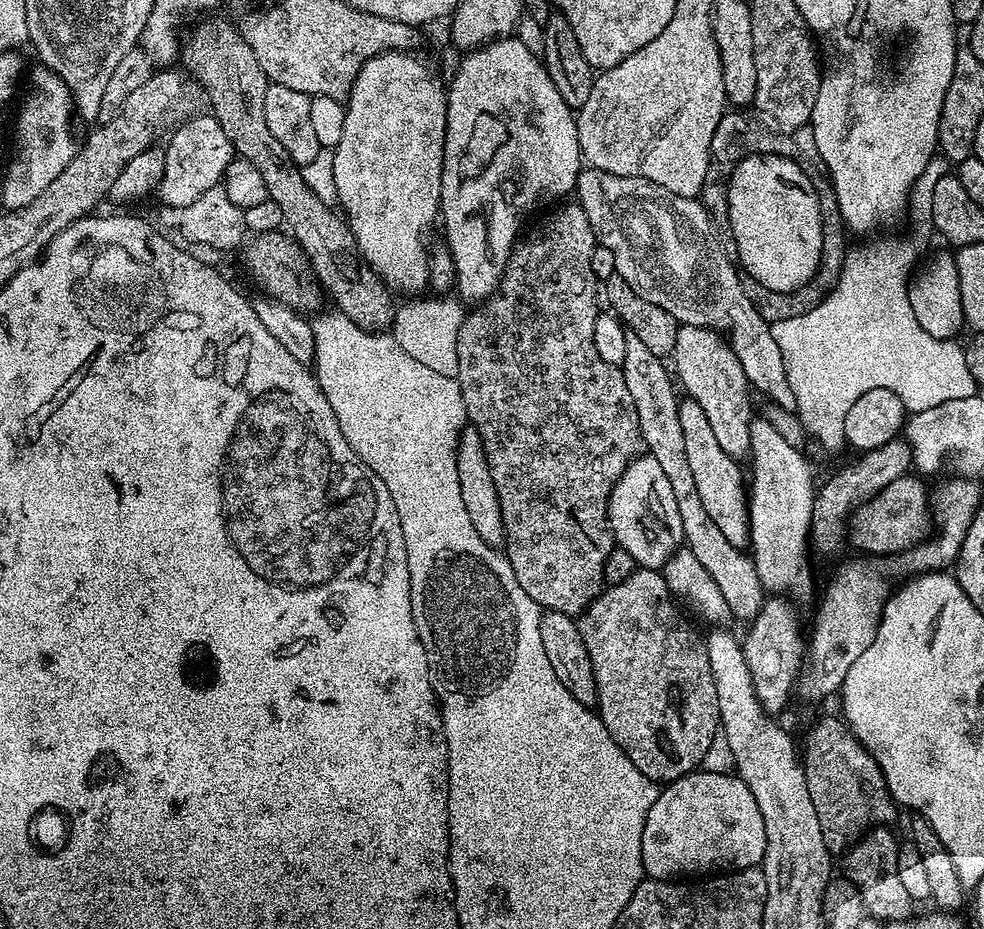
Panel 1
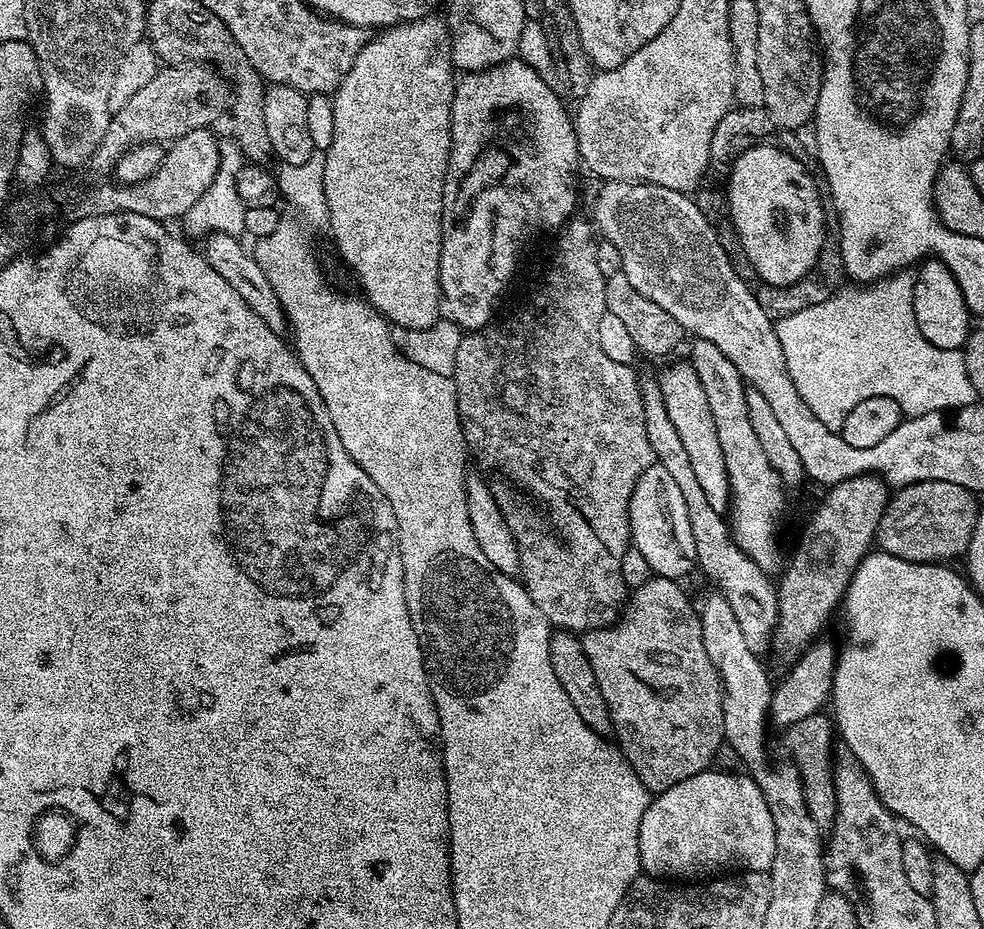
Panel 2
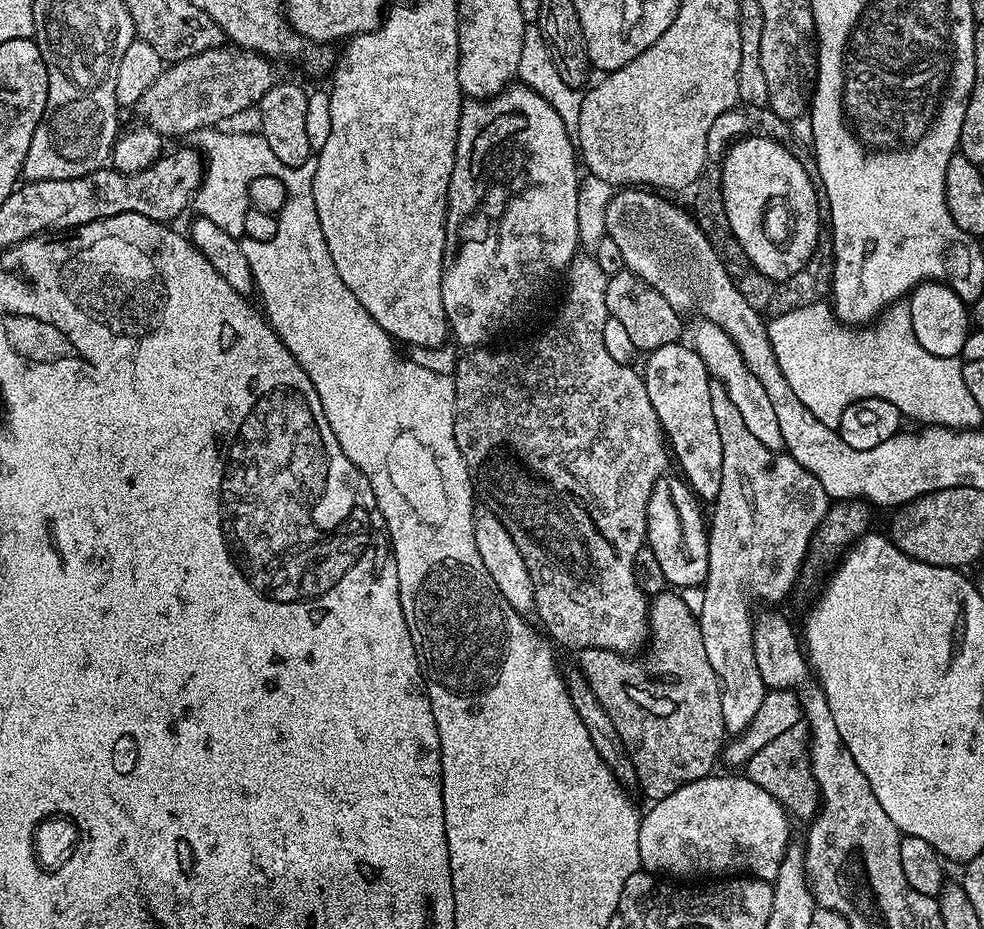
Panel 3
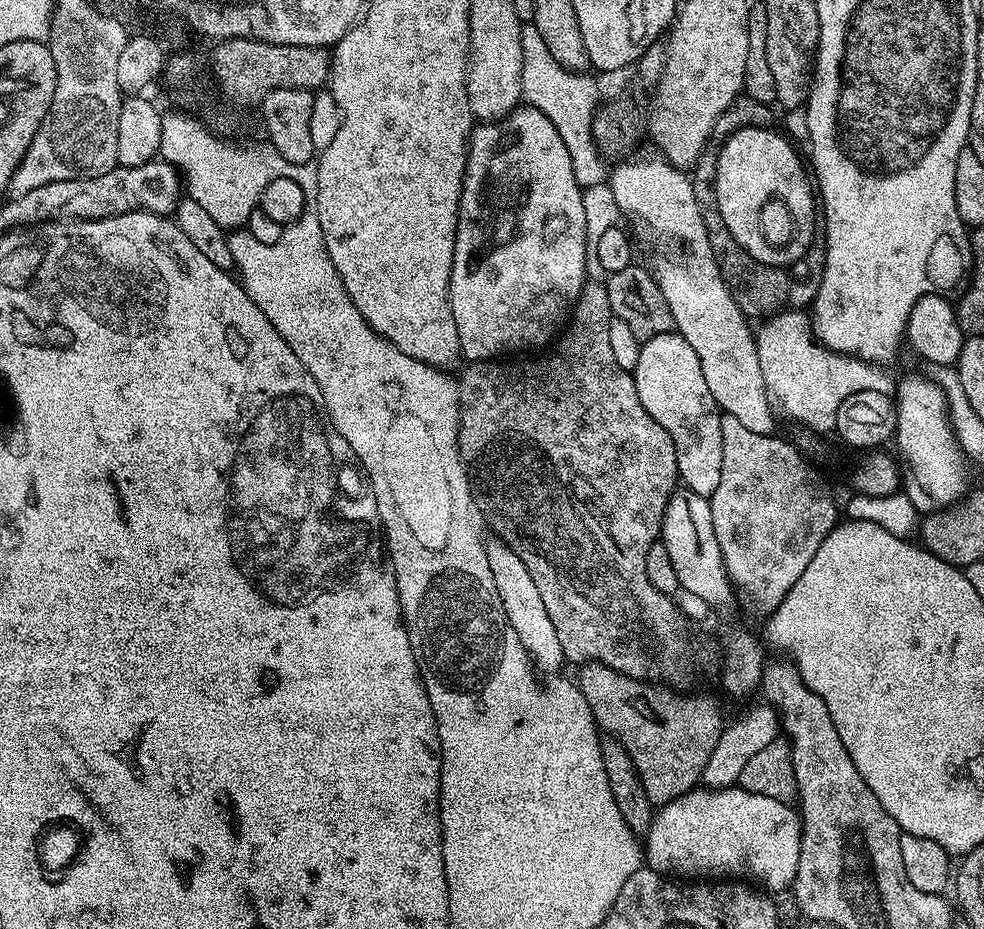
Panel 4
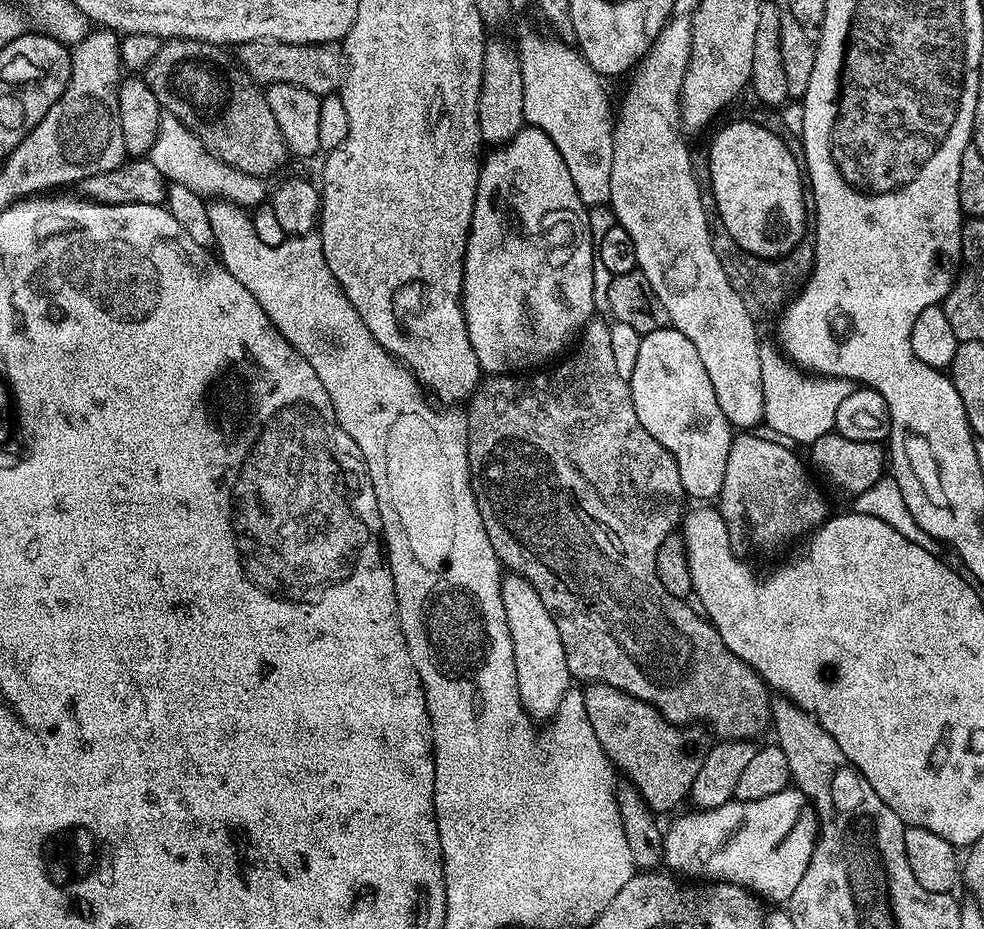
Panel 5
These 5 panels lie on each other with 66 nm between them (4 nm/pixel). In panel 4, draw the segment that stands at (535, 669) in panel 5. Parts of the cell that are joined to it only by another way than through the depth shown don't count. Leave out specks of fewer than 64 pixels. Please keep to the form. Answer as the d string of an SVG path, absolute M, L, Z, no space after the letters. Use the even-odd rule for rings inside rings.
M499 538L489 539L486 543L486 562L490 562L490 574L494 578L494 590L498 590L498 598L502 598L502 610L506 610L506 618L510 626L514 626L514 634L518 634L518 642L532 659L532 666L537 673L556 672L565 667L562 654L562 642L558 642L558 633L554 631L554 622L550 622L550 614L546 614L546 605L538 595L538 585L530 578L530 570L522 563L522 558L507 548Z

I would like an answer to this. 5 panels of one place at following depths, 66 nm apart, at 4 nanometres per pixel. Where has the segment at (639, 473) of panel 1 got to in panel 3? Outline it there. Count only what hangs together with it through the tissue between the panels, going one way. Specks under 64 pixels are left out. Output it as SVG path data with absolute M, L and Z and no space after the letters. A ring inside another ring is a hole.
M661 478L654 486L648 503L647 547L662 565L669 585L676 590L699 589L708 577L708 537L710 535L706 516L700 513L701 501L683 479L677 478L667 484Z

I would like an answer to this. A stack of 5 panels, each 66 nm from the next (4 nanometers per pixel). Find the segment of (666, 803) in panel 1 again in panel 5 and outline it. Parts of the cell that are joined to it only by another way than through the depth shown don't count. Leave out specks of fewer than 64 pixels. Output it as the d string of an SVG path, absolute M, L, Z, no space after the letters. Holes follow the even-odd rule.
M789 786L770 798L754 802L733 798L717 808L691 811L663 833L663 863L669 864L673 873L736 884L765 901L786 902L794 894L816 849L816 808L806 793Z

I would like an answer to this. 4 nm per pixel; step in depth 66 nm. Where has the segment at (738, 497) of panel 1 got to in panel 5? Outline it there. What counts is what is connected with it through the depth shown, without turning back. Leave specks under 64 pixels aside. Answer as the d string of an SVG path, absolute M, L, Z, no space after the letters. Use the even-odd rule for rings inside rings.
M671 326L643 333L630 383L638 422L642 422L642 426L646 426L646 431L658 442L662 442L662 446L672 455L674 462L678 462L678 474L682 478L685 493L691 499L693 496L696 499L693 501L696 502L715 501L726 478L726 458L730 458L734 429L729 424L726 414L722 414L722 406L718 406L718 397L714 394L710 374L706 374L706 365L698 355L694 342L690 342L686 334Z

